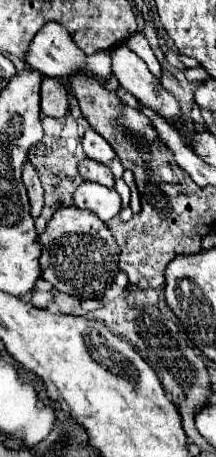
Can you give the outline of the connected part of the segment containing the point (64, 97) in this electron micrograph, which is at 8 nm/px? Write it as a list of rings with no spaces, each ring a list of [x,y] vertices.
[[[43,78],[41,82],[41,114],[51,118],[65,116],[69,106],[67,88],[55,78]]]

